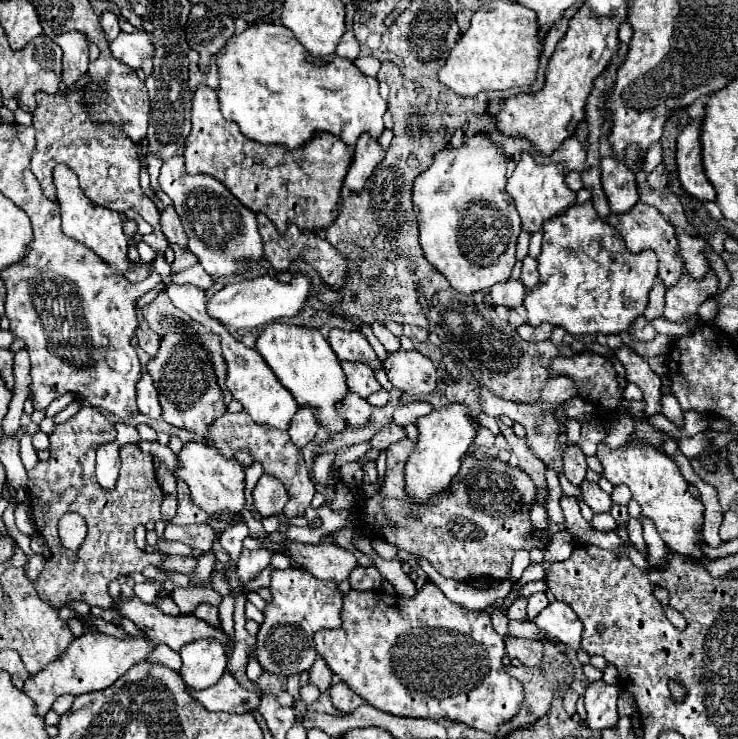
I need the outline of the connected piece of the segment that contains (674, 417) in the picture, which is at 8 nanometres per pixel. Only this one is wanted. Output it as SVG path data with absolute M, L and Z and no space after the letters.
M664 395L664 397L662 397L662 403L664 403L662 413L664 413L676 427L680 427L680 425L682 425L682 407L680 407L678 399L676 399L674 395Z

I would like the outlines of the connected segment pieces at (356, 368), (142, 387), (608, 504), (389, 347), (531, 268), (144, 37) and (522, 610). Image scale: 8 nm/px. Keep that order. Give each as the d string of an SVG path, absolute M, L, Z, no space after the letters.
M342 361L342 369L346 373L346 383L352 393L358 393L360 397L368 397L376 391L380 391L380 383L374 377L374 371L370 367L364 367L362 363Z
M144 371L140 383L138 383L138 409L140 413L148 415L150 419L160 419L160 403L158 403L158 393L156 387L152 385L152 379L148 379L148 373Z
M582 483L582 499L592 509L592 513L604 513L612 509L612 499L608 493L604 493L596 483Z
M374 323L374 325L372 325L372 331L374 331L374 335L378 337L378 341L386 347L386 351L394 353L394 351L400 349L400 341L398 341L398 337L394 337L382 323Z
M524 257L524 261L522 261L522 277L520 277L520 281L524 283L524 287L526 287L528 293L536 287L536 283L538 283L538 263L536 263L536 259L532 259L532 257Z
M120 33L114 41L110 41L112 55L124 65L138 69L146 57L152 57L150 37L150 33Z
M518 599L508 611L506 611L506 617L510 621L526 621L528 615L526 615L526 599Z

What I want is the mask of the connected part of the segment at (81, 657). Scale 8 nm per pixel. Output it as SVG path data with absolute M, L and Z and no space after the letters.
M88 631L72 641L72 647L68 647L68 655L64 655L60 663L50 663L44 671L40 671L40 675L32 675L26 681L24 691L34 701L36 715L44 717L60 695L82 695L82 693L102 691L110 687L118 677L122 677L130 667L144 661L152 653L152 649L154 647L140 635L130 635L128 639L116 639L100 631Z

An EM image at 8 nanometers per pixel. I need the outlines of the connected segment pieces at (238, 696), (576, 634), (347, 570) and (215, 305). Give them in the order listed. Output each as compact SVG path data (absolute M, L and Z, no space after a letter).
M226 671L214 687L194 691L188 687L188 693L202 703L208 711L224 711L224 713L246 713L260 703L260 697L252 691L246 691L230 671Z
M554 601L550 603L534 621L538 627L542 627L546 633L556 637L560 643L580 649L580 639L582 639L582 623L578 615L564 603Z
M286 543L290 557L304 565L306 571L310 571L314 577L324 581L344 581L350 577L352 569L360 563L356 557L336 545L304 545L304 543Z
M268 275L258 277L258 279L250 279L250 281L238 281L232 285L226 285L222 291L218 291L210 301L208 301L208 315L212 319L216 319L218 323L222 323L228 329L244 329L244 331L252 331L256 327L268 325L276 319L282 317L294 317L304 301L308 299L310 293L310 279L304 275L294 275L292 283L284 285L278 283L274 277L270 279Z

